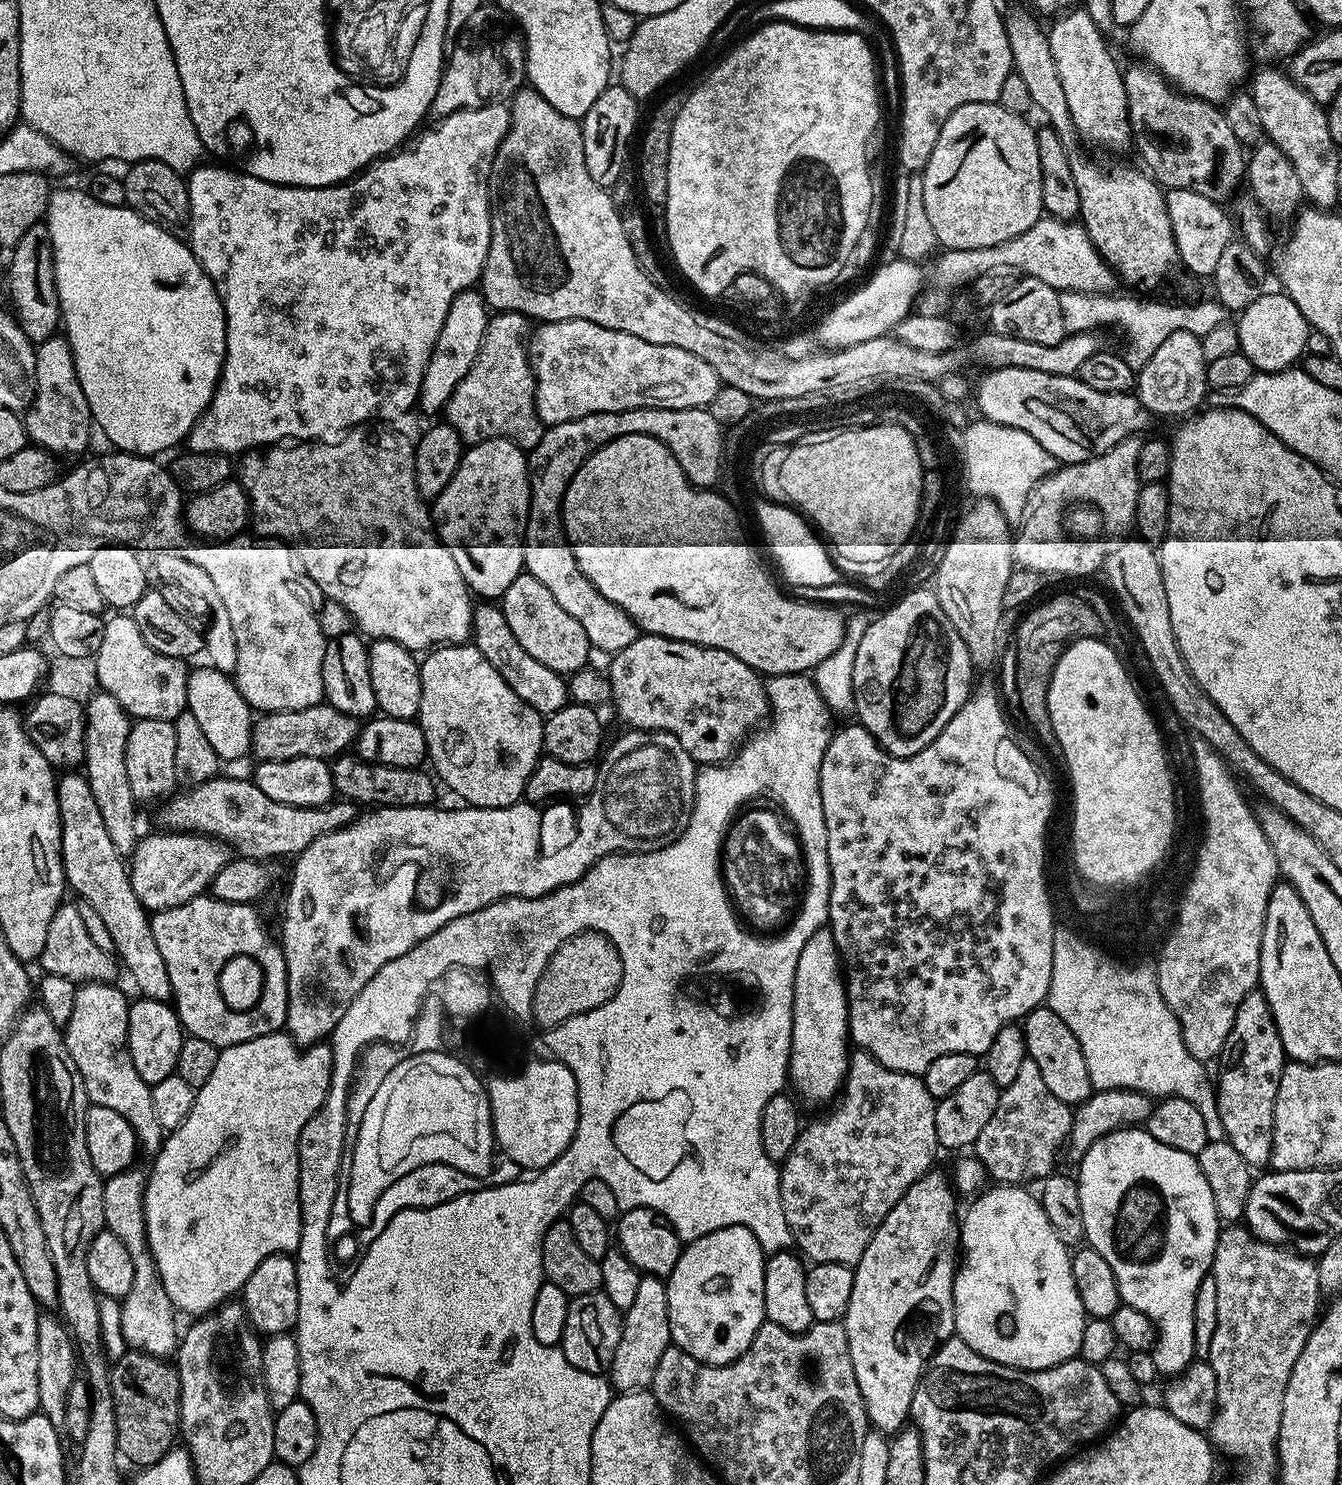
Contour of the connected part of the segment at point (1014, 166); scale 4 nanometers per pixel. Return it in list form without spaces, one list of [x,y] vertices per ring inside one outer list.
[[[999,102],[995,104],[963,104],[946,118],[942,130],[938,134],[938,142],[930,154],[923,170],[925,180],[925,190],[923,197],[925,199],[926,215],[930,218],[930,223],[934,226],[937,245],[943,246],[948,250],[982,250],[990,246],[998,246],[1002,242],[1012,240],[1018,234],[1030,230],[1042,218],[1044,212],[1044,203],[1042,202],[1042,170],[1040,169],[1040,159],[1038,158],[1038,142],[1036,141],[1037,129],[1031,128],[1027,124],[1024,116],[1014,114],[1006,110]]]

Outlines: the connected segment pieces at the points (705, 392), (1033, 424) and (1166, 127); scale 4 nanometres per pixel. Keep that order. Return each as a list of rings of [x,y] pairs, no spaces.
[[[585,320],[541,323],[531,329],[526,347],[528,365],[532,367],[532,376],[536,379],[536,413],[545,426],[570,422],[590,414],[625,412],[639,408],[707,408],[722,386],[718,374],[714,374],[714,366],[702,362],[698,354],[690,354],[690,350],[646,342],[642,338],[634,338],[634,334],[610,330]]]
[[[992,368],[980,380],[980,385],[975,385],[974,398],[976,396],[976,408],[981,417],[984,420],[992,420],[996,424],[1002,425],[1002,427],[1016,427],[1018,430],[1022,430],[1030,434],[1034,438],[1034,442],[1038,442],[1046,451],[1048,451],[1053,458],[1053,461],[1059,462],[1061,465],[1066,464],[1081,464],[1086,462],[1090,458],[1100,456],[1106,450],[1110,450],[1118,442],[1135,437],[1136,432],[1140,432],[1147,426],[1150,421],[1150,415],[1146,409],[1139,403],[1135,395],[1123,392],[1122,394],[1102,394],[1098,390],[1090,390],[1090,386],[1086,386],[1082,381],[1077,380],[1075,376],[1055,376],[1054,374],[1041,374],[1039,370],[1022,370],[1021,368]]]
[[[1136,62],[1123,69],[1126,86],[1126,102],[1128,103],[1128,119],[1135,129],[1134,148],[1140,151],[1144,159],[1143,167],[1147,169],[1153,180],[1161,188],[1167,190],[1194,190],[1206,198],[1217,202],[1235,190],[1246,176],[1246,152],[1242,141],[1234,138],[1234,130],[1230,130],[1230,122],[1226,122],[1223,111],[1209,100],[1199,100],[1196,96],[1188,96],[1172,87],[1161,72],[1144,62]]]

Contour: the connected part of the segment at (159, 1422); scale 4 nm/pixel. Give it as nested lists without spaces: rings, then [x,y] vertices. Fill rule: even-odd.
[[[124,1350],[116,1364],[114,1360],[111,1365],[110,1387],[116,1400],[114,1414],[117,1453],[135,1466],[157,1464],[178,1440],[180,1373],[167,1359],[145,1352]]]

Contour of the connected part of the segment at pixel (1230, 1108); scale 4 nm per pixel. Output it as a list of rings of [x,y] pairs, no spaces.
[[[1253,990],[1242,998],[1234,1024],[1224,1043],[1223,1060],[1224,1069],[1220,1072],[1220,1081],[1214,1084],[1214,1114],[1221,1119],[1223,1139],[1234,1146],[1238,1154],[1242,1154],[1248,1165],[1267,1165],[1272,1156],[1274,1106],[1286,1057],[1282,1038],[1263,992]]]

